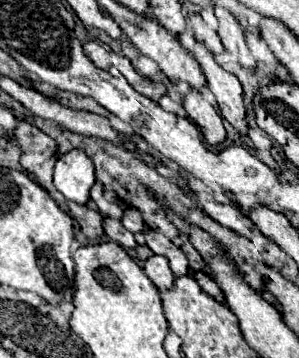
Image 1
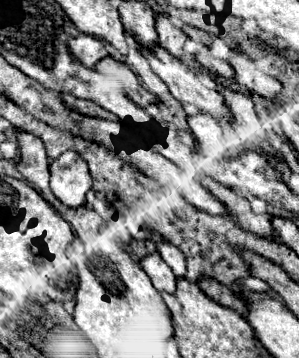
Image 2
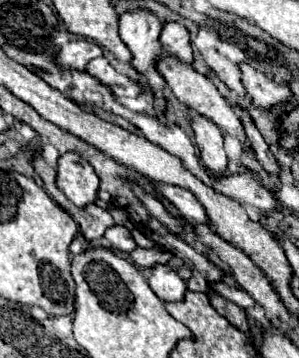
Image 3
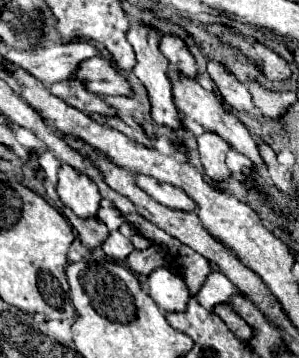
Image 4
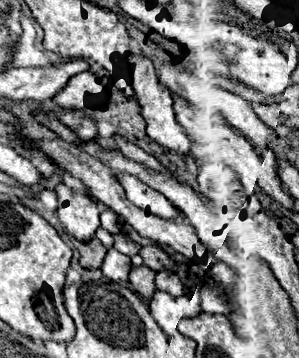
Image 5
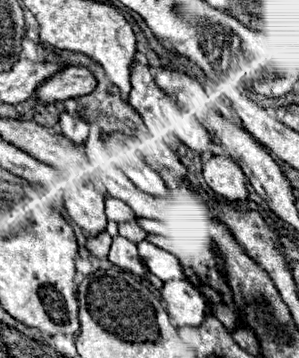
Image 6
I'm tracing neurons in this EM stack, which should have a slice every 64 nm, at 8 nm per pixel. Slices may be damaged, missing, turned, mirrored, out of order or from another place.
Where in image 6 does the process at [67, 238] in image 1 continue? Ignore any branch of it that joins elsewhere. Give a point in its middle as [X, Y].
[30, 252]

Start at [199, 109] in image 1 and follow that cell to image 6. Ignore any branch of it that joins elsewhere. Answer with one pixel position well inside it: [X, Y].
[220, 174]

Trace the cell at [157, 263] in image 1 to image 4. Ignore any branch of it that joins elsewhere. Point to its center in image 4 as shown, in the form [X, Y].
[169, 291]

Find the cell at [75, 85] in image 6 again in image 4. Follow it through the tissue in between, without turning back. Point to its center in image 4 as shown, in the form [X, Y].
[96, 74]

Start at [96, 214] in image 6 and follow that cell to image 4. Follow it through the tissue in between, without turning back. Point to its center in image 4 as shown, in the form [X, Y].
[75, 191]

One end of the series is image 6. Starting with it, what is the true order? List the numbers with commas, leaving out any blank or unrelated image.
6, 5, 4, 3, 2, 1

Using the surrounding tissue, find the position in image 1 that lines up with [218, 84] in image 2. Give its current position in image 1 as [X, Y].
[214, 71]

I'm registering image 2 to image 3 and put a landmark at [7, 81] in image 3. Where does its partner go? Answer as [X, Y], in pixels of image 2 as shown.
[2, 86]

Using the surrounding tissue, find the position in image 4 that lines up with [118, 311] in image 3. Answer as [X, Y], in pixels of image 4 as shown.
[115, 310]

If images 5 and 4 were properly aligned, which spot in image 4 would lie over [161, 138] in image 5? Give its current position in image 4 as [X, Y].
[163, 124]

